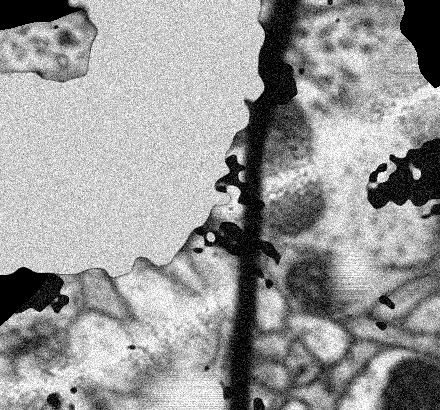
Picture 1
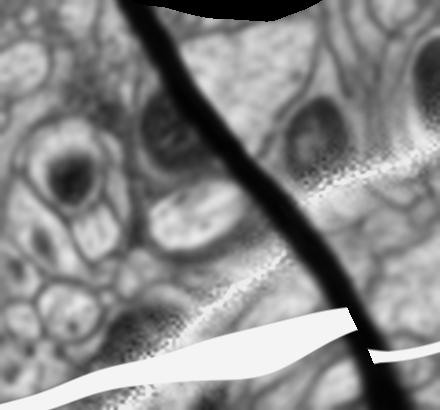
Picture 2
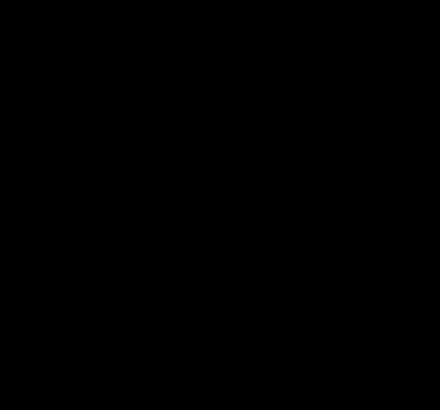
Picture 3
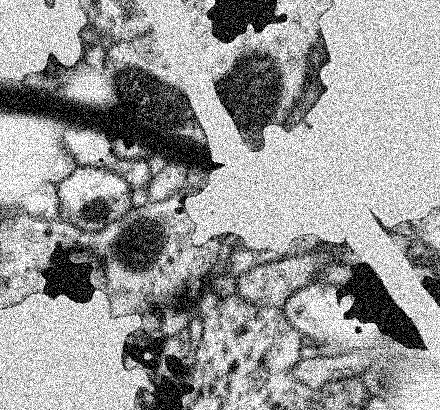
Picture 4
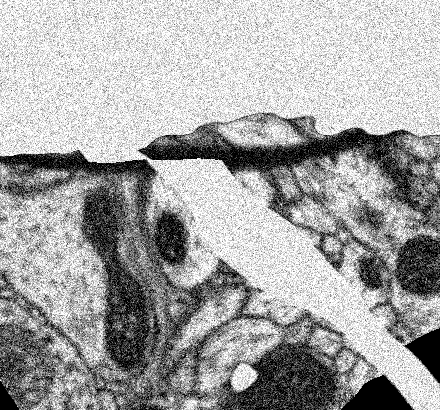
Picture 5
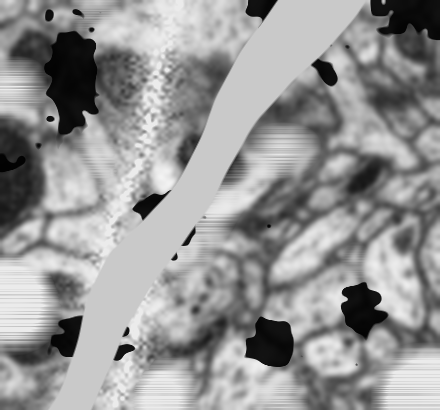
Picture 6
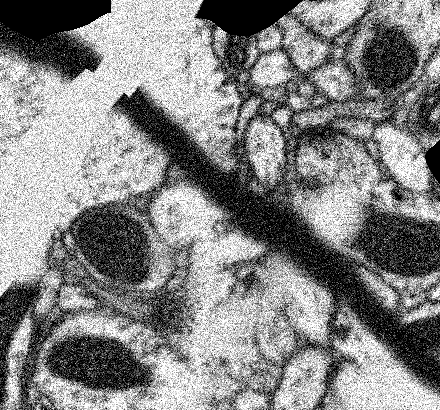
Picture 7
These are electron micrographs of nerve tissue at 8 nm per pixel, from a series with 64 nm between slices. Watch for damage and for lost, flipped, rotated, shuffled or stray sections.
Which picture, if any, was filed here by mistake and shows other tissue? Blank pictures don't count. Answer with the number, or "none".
7

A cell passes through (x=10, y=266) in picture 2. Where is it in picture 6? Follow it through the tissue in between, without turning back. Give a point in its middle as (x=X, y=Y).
(x=30, y=233)

